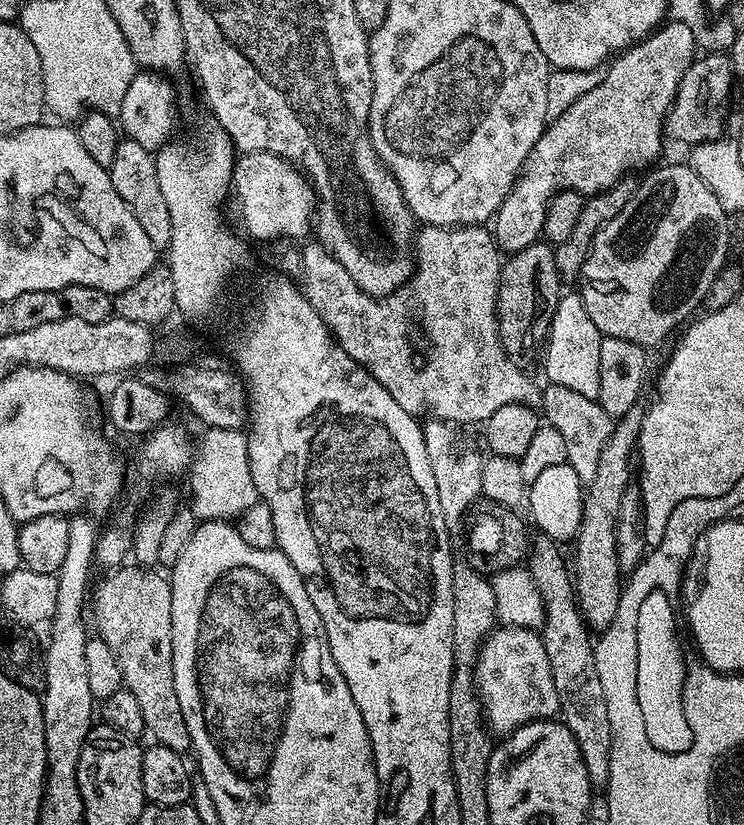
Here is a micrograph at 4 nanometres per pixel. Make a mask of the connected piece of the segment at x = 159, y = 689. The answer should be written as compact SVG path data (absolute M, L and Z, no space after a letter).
M120 566L100 588L100 598L90 604L90 616L96 619L99 639L110 646L116 655L120 673L124 679L123 687L138 698L142 706L142 718L147 735L153 741L181 754L192 747L192 739L182 718L182 706L178 706L178 694L174 690L174 662L172 661L172 585L159 576L151 567Z

